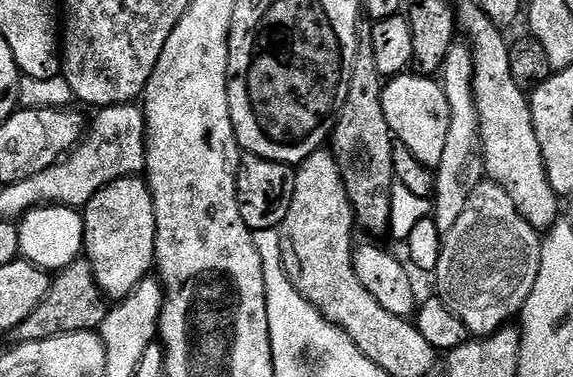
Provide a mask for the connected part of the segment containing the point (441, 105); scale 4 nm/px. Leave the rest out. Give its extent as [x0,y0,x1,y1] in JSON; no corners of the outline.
[383,72,449,167]

